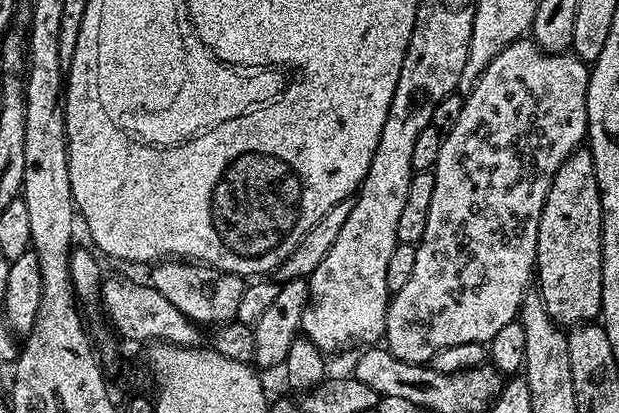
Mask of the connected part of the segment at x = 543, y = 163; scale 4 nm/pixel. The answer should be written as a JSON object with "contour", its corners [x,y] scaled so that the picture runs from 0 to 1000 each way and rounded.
{"contour":[[[845,87],[835,102],[821,107],[821,116],[814,116],[814,126],[808,126],[808,136],[801,136],[795,145],[795,155],[788,155],[788,165],[782,165],[782,174],[775,184],[775,194],[769,194],[769,203],[763,213],[759,228],[751,230],[753,249],[750,252],[750,271],[743,271],[743,291],[737,291],[737,310],[730,310],[714,339],[711,358],[711,378],[701,400],[701,453],[698,455],[698,504],[691,504],[691,542],[685,552],[685,571],[669,598],[672,610],[672,642],[666,646],[666,668],[659,678],[659,688],[653,688],[653,697],[635,705],[630,741],[624,751],[624,806],[620,811],[622,845],[633,852],[633,862],[640,862],[654,877],[679,877],[683,881],[693,879],[704,860],[717,843],[730,843],[737,833],[769,833],[777,828],[790,833],[795,814],[801,814],[801,804],[808,804],[808,794],[814,794],[814,785],[832,777],[838,768],[843,748],[843,729],[848,726],[853,705],[859,692],[859,676],[866,663],[866,581],[872,562],[872,523],[879,513],[879,494],[885,484],[885,455],[892,455],[892,436],[898,426],[898,416],[905,407],[905,397],[911,397],[911,387],[918,387],[922,368],[935,361],[942,351],[943,337],[948,332],[950,317],[947,310],[947,235],[950,232],[950,203],[953,201],[955,162],[948,153],[939,150],[926,126],[911,131],[884,131],[855,90]]]}

